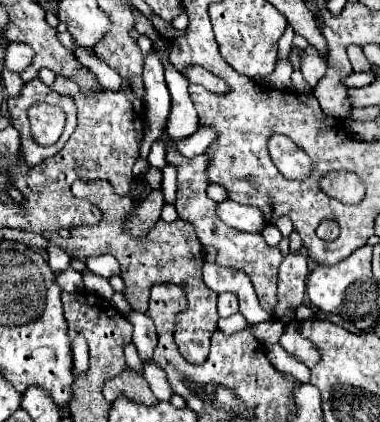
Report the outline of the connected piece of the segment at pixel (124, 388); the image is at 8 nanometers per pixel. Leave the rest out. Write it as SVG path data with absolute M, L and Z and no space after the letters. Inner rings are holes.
M123 371L123 375L117 375L113 379L107 381L107 385L103 387L103 395L107 401L115 401L119 395L129 397L135 403L143 403L143 405L155 405L155 395L151 393L145 377L133 373L133 371Z

